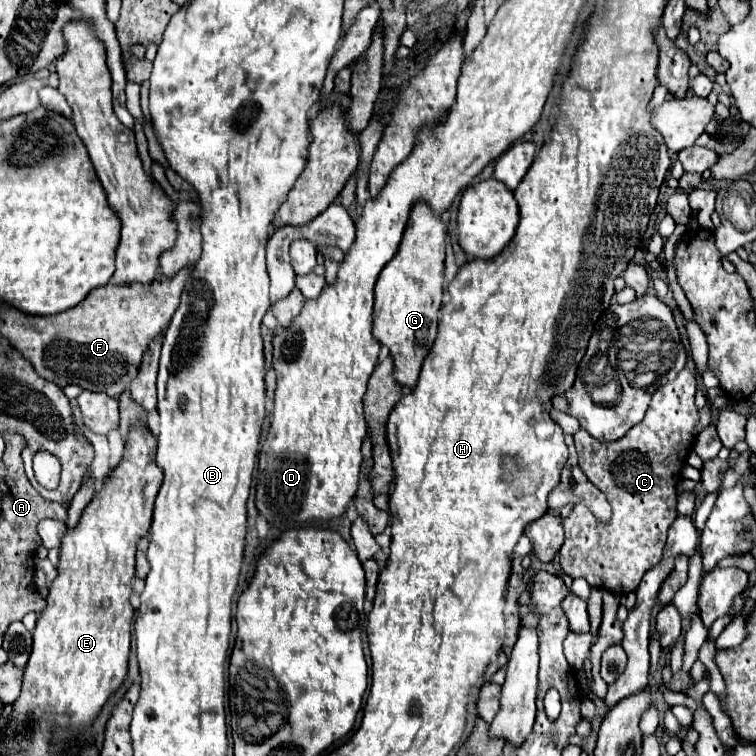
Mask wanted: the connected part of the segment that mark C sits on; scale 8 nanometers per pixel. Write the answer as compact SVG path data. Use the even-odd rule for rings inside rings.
M685 367L677 379L669 381L667 385L659 387L653 393L653 399L649 403L649 409L645 413L645 419L627 431L625 437L601 443L595 437L591 437L585 429L579 429L575 437L575 447L579 453L579 467L587 475L587 479L605 493L613 517L609 523L595 521L593 513L587 507L575 505L571 515L563 519L565 529L565 543L559 551L561 555L561 569L577 579L583 577L591 587L607 589L619 597L627 593L635 593L639 587L639 581L647 569L657 565L661 559L667 529L673 525L673 519L677 517L675 505L677 505L677 483L679 483L679 471L685 465L685 459L689 455L689 449L695 441L695 427L699 423L699 409L695 405L695 377L689 367Z

